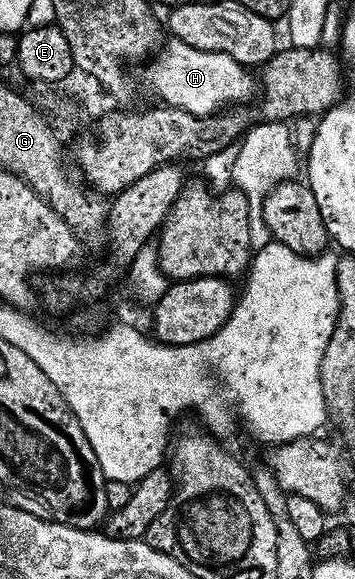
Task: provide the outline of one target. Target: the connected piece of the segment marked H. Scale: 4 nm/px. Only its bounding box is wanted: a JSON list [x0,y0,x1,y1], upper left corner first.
[145,40,255,117]

